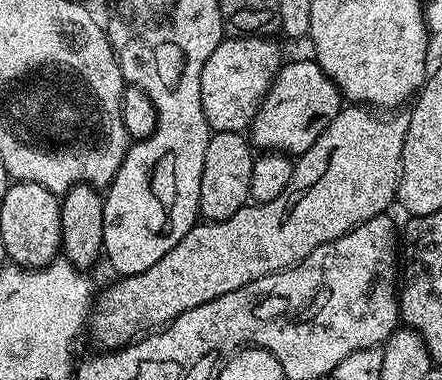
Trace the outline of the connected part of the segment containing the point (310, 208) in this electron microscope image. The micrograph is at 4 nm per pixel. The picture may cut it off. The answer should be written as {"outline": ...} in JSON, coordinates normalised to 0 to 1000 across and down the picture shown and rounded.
{"outline":[[[814,271],[783,274],[731,345],[731,355],[713,366],[708,384],[670,416],[658,482],[629,518],[602,539],[552,539],[511,582],[439,592],[360,692],[351,692],[351,703],[333,703],[333,713],[314,724],[281,729],[231,782],[226,774],[215,792],[217,811],[229,811],[229,826],[219,834],[226,916],[244,924],[296,908],[362,868],[405,829],[432,818],[432,808],[495,787],[495,776],[514,776],[514,766],[541,766],[541,755],[559,755],[559,745],[577,745],[577,734],[656,708],[722,647],[785,618],[803,597],[830,587],[830,576],[864,568],[878,553],[871,547],[891,537],[898,516],[898,484],[907,476],[912,376],[921,366],[923,332],[923,295],[889,292],[864,303]]]}

